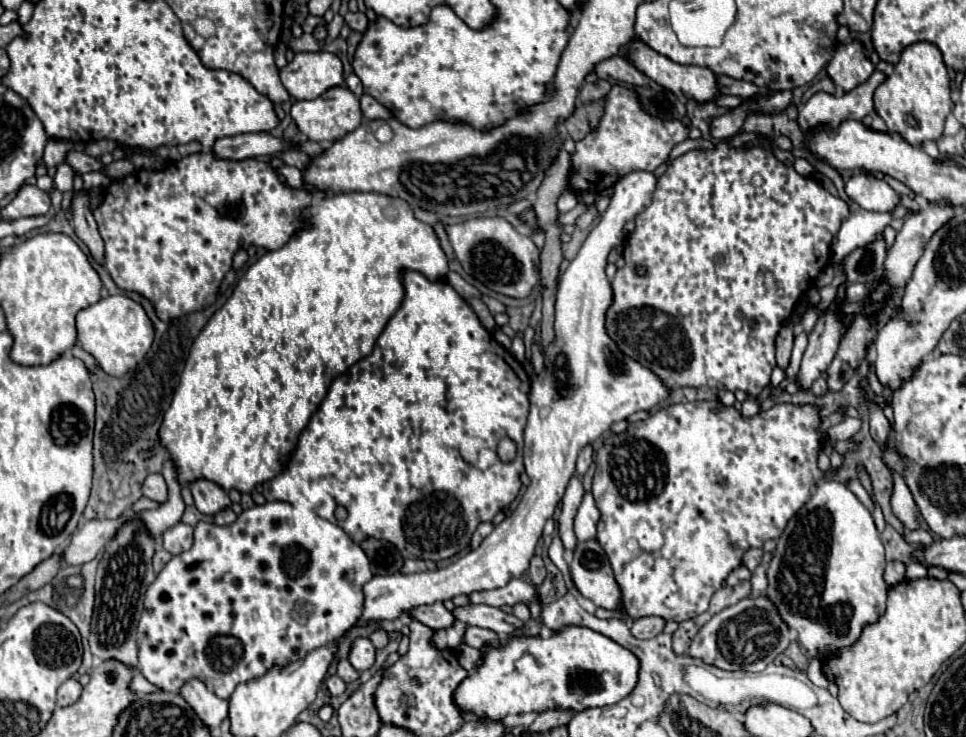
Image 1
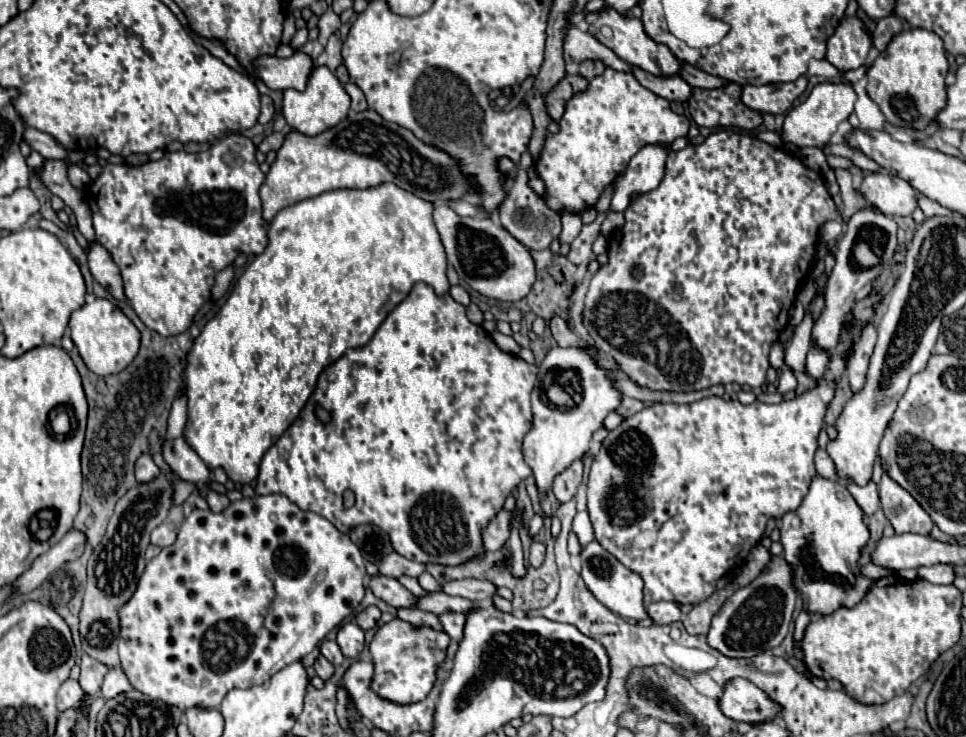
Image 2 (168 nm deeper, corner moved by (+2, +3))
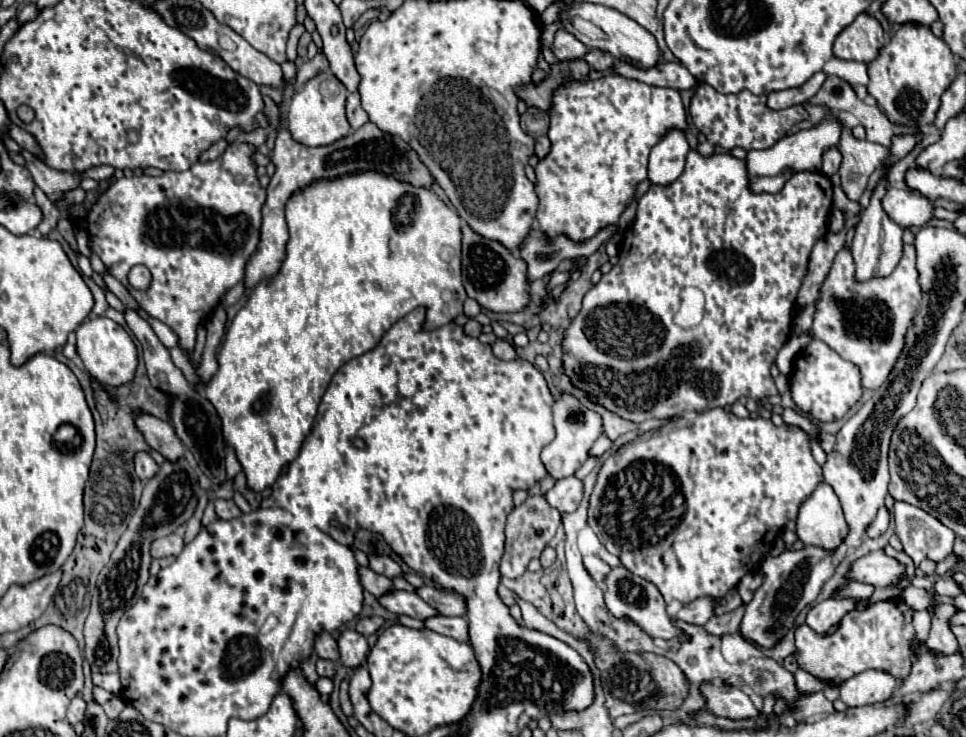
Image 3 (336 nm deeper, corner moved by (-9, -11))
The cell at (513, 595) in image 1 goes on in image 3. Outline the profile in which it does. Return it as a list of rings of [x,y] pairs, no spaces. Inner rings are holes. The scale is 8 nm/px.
[[[420,586],[416,588],[416,594],[430,604],[432,608],[436,608],[440,614],[444,616],[464,616],[466,614],[466,604],[464,598],[452,592],[446,592],[442,588],[430,588],[430,586]]]

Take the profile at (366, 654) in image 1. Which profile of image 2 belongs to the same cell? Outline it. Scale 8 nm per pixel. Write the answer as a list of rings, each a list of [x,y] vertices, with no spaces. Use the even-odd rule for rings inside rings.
[[[343,624],[337,634],[337,644],[347,658],[357,658],[365,648],[365,632],[357,624]]]

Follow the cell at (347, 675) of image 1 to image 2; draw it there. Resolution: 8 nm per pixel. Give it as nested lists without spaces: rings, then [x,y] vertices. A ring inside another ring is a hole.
[[[323,642],[321,644],[321,654],[337,668],[337,666],[341,666],[343,664],[343,654],[341,654],[341,650],[339,650],[339,646],[335,644],[335,642]]]

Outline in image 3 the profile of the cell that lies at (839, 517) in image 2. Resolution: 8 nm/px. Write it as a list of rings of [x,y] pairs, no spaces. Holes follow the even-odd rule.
[[[820,482],[810,498],[802,502],[796,524],[796,534],[806,546],[836,548],[848,532],[840,500],[826,482]]]

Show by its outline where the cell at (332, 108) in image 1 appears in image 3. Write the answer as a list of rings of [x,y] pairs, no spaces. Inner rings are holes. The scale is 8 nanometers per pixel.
[[[320,72],[310,78],[294,96],[288,110],[288,130],[292,138],[304,146],[326,146],[350,132],[350,124],[346,120],[346,96],[348,90],[332,72]]]

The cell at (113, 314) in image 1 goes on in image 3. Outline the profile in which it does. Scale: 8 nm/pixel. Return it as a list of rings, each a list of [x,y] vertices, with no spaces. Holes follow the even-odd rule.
[[[106,316],[88,318],[88,322],[82,322],[76,328],[76,352],[84,368],[88,370],[88,374],[96,378],[100,384],[112,386],[112,388],[118,388],[130,382],[138,366],[138,352],[132,338],[126,334],[126,330],[120,324],[116,324]]]

